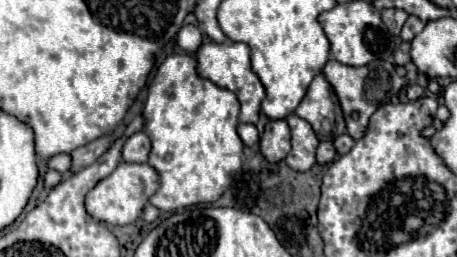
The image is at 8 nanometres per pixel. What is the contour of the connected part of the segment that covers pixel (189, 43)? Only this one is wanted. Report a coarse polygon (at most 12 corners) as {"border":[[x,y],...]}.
{"border":[[184,24],[178,46],[194,54],[202,44],[202,32]]}

